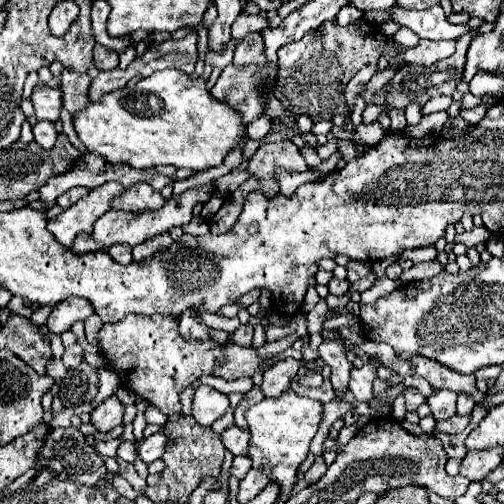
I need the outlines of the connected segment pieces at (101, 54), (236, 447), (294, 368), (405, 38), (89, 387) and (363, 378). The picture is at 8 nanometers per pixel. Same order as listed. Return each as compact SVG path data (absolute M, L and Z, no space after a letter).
M99 43L95 45L93 51L95 51L95 67L99 71L111 71L119 65L119 55L115 51L109 51L109 49L101 47Z
M233 425L221 433L221 439L223 439L223 445L233 455L247 455L247 447L249 447L249 431L247 429L237 429Z
M283 359L279 363L275 363L273 367L269 367L263 373L263 381L261 381L261 391L265 397L279 397L283 391L289 389L291 385L291 377L297 375L299 371L299 361L295 359Z
M401 27L401 29L395 33L393 41L395 41L399 47L413 47L413 45L419 43L419 37L417 37L417 33L409 31L407 27Z
M81 363L77 369L69 369L65 379L61 379L59 399L65 407L77 407L83 403L91 403L97 395L97 367L89 363Z
M371 357L363 367L353 367L351 369L349 391L355 395L357 401L369 401L373 397L371 385L373 385L373 379L377 377L377 367L381 367L381 363Z

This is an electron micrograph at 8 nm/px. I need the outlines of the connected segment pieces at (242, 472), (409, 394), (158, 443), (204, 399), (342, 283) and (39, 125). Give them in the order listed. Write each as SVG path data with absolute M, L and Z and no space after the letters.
M235 457L235 459L233 459L233 467L231 467L231 475L237 477L237 479L243 479L249 469L251 469L249 459L245 459L245 457Z
M409 387L403 391L403 397L405 397L405 405L407 405L407 411L415 411L421 403L425 403L425 397L421 395L421 391L417 391L415 387Z
M155 433L155 435L147 437L147 439L139 445L137 453L139 453L139 457L141 457L145 463L151 463L151 461L155 461L155 459L161 459L161 455L163 455L165 449L167 449L167 443L169 443L169 439L167 439L165 433Z
M207 385L197 387L197 391L193 395L191 415L199 425L209 427L213 421L223 417L225 411L227 411L227 395L215 391L213 387L207 387Z
M333 277L333 279L327 283L327 287L329 287L329 293L331 293L331 295L341 297L341 295L347 295L347 291L349 291L349 281L347 281L347 279L337 279L337 277Z
M37 121L33 125L33 135L35 135L35 141L43 149L51 149L55 145L55 139L57 139L57 131L55 131L53 123L45 123L45 121Z

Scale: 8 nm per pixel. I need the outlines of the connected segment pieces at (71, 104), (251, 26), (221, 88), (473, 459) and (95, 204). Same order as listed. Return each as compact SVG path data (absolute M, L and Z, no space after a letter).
M65 69L61 75L61 93L63 93L63 107L75 115L81 111L81 107L89 105L87 89L89 89L89 77L79 75L73 69Z
M241 13L237 19L235 19L237 25L233 25L233 33L237 31L237 39L243 39L245 35L249 33L259 33L263 29L267 29L267 19L261 17L261 15L247 15L247 13Z
M227 65L221 71L215 87L209 91L217 101L227 103L241 113L243 125L249 125L253 119L261 117L263 111L263 83L275 77L275 67L235 67Z
M493 447L485 451L467 451L465 459L461 461L461 475L469 481L483 481L487 473L501 465L501 451L503 447Z
M107 181L105 185L91 189L85 197L81 197L75 205L71 205L69 209L65 209L61 215L49 219L47 229L55 235L55 239L69 249L73 245L73 239L77 237L77 233L91 233L93 231L93 223L105 213L109 211L109 203L113 197L117 197L121 193L121 185L115 181Z

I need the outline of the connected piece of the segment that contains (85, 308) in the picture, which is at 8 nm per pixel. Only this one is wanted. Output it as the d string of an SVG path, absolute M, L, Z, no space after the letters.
M69 297L61 303L57 303L49 315L49 321L47 321L47 329L51 333L63 333L67 331L73 323L77 321L85 321L87 317L91 317L95 311L93 311L93 305L87 301L87 299L81 299L81 297Z

